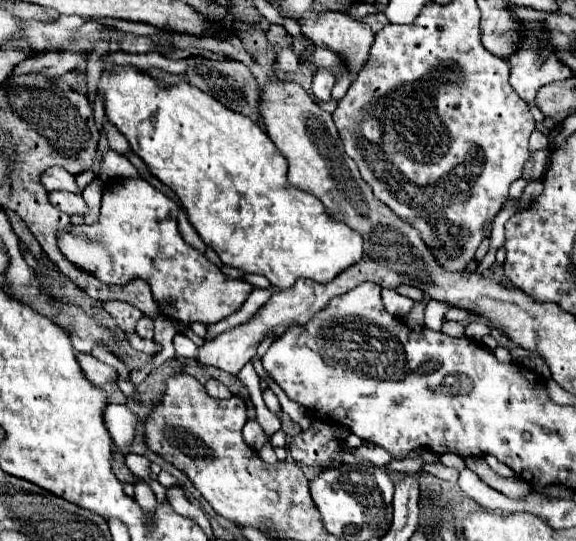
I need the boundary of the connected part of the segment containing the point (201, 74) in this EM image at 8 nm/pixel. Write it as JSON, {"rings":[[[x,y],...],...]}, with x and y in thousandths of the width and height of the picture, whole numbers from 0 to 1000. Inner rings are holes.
{"rings":[[[349,100],[342,104],[328,104],[321,107],[325,115],[325,148],[335,159],[345,159],[352,170],[366,174],[373,185],[387,189],[394,200],[418,207],[432,218],[439,218],[443,226],[450,226],[450,207],[446,207],[446,189],[450,189],[450,159],[439,144],[439,137],[432,133],[432,126],[422,115],[411,111],[363,111]]]}

